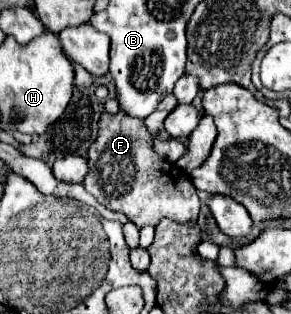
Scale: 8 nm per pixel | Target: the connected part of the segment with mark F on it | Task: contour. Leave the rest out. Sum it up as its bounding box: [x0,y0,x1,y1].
[83,110,199,228]

